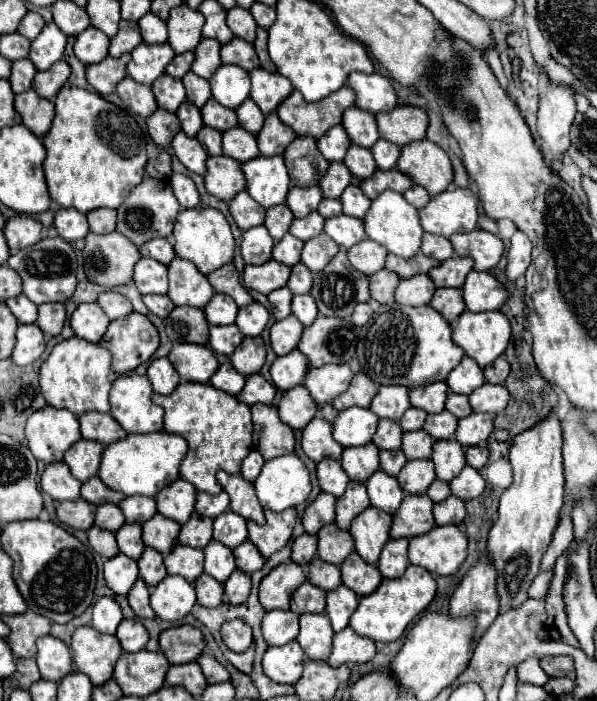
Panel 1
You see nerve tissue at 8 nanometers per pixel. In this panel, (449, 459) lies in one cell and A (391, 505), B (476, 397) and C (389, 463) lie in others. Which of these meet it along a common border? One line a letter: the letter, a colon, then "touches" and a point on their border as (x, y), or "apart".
A: apart
B: apart
C: apart

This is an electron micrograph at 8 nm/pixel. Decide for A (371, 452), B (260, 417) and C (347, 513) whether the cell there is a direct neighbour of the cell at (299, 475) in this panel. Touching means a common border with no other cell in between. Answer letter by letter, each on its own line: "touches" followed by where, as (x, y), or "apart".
A: apart
B: touches (279, 456)
C: apart

